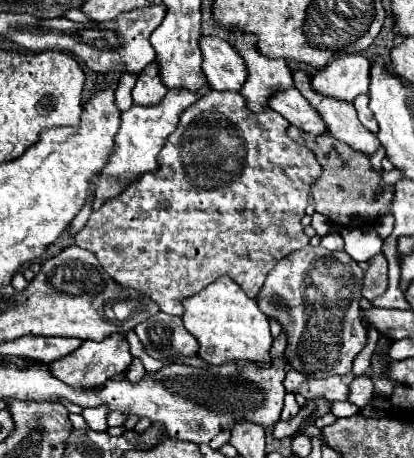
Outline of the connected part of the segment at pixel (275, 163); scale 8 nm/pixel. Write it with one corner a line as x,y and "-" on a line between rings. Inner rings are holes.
215,89
207,91
197,103
193,103
179,115
177,129
167,137
167,143
163,145
163,149
157,155
157,163
159,163
157,169
149,171
147,175
143,175
143,179
139,179
139,183
133,183
119,197
105,201
101,205
101,209
93,211
87,225
75,235
75,245
83,247
87,251
93,251
97,255
101,267
115,279
117,285
121,285
123,289
131,287
131,289
143,293
153,303
157,303
163,313
169,313
169,315
181,317
183,315
183,299
199,293
201,289
205,289
209,283
213,283
221,275
229,275
235,283
239,283
243,287
243,291
249,297
255,297
259,293
259,289
263,287
267,273
277,265
277,261
281,261
289,253
309,245
309,237
303,233
301,217
305,215
305,209
309,205
309,185
321,175
321,167
319,167
315,155
307,147
303,147
287,137
287,125
289,125
287,119
283,119
275,111
267,111
267,115
247,115
247,111
243,111
241,93
215,91

